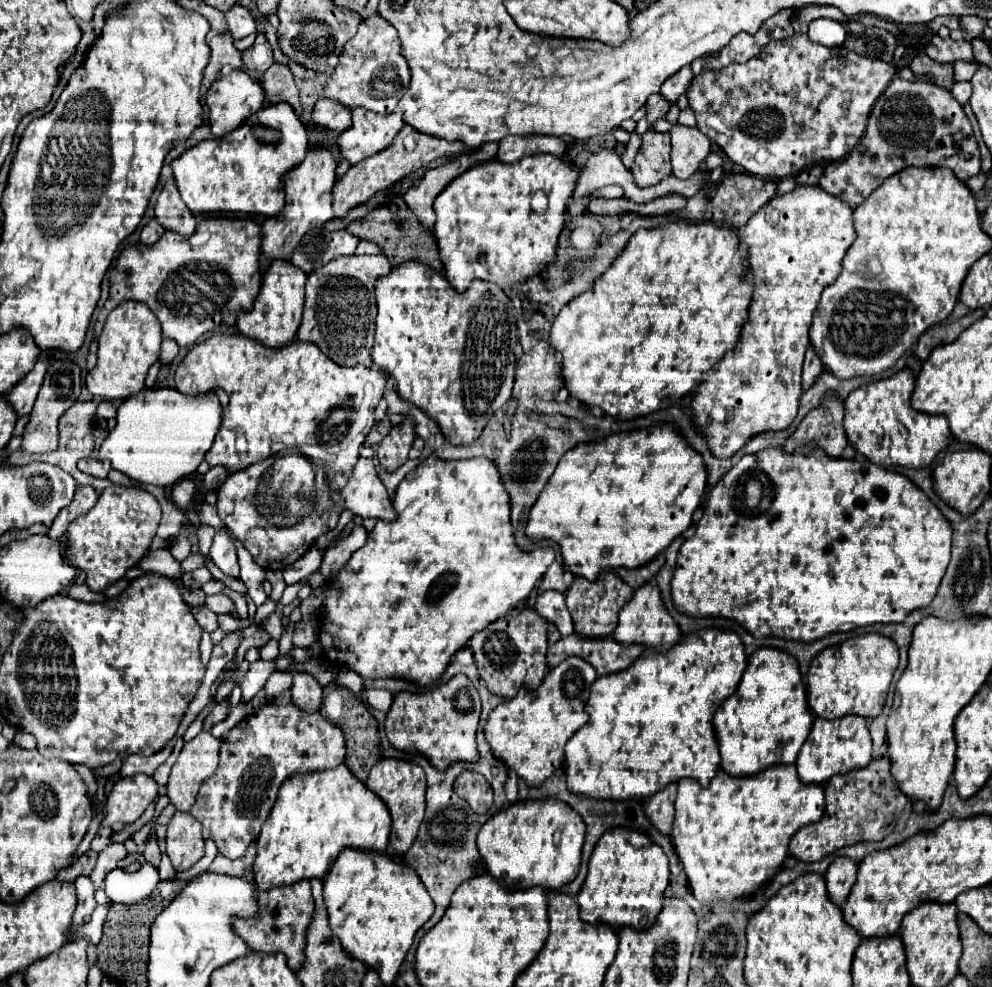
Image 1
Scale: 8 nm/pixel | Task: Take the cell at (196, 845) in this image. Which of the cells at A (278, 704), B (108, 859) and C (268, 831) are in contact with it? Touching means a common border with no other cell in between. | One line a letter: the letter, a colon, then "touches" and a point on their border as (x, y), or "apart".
A: touches (200, 824)
B: apart
C: apart

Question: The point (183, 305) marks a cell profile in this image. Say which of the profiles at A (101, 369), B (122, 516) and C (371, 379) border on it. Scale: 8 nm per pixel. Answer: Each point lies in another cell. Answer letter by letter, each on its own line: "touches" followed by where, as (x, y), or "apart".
A: touches (141, 302)
B: apart
C: touches (201, 338)

